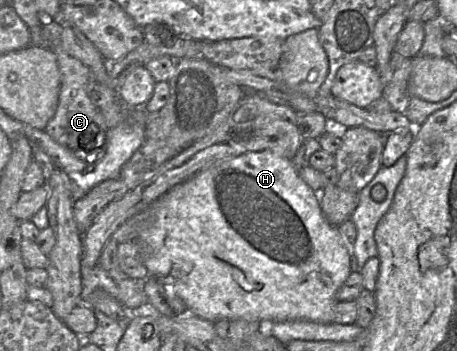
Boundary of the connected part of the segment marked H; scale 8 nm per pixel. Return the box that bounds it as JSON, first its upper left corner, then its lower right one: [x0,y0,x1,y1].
[137,150,351,324]

